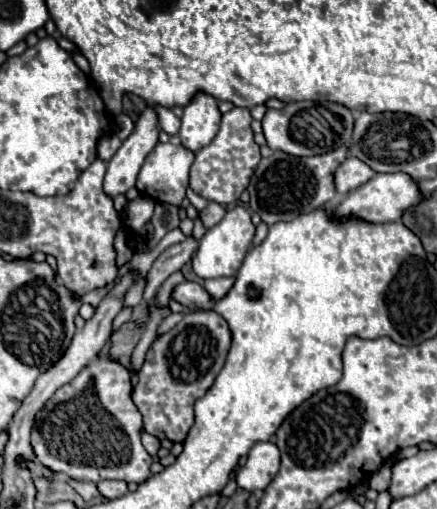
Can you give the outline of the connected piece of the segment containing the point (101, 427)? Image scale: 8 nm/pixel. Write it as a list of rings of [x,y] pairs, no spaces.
[[[97,356],[37,412],[31,430],[35,458],[51,472],[65,474],[79,482],[99,482],[107,478],[137,484],[145,482],[149,478],[151,456],[141,444],[143,416],[131,392],[127,368],[111,356]]]

